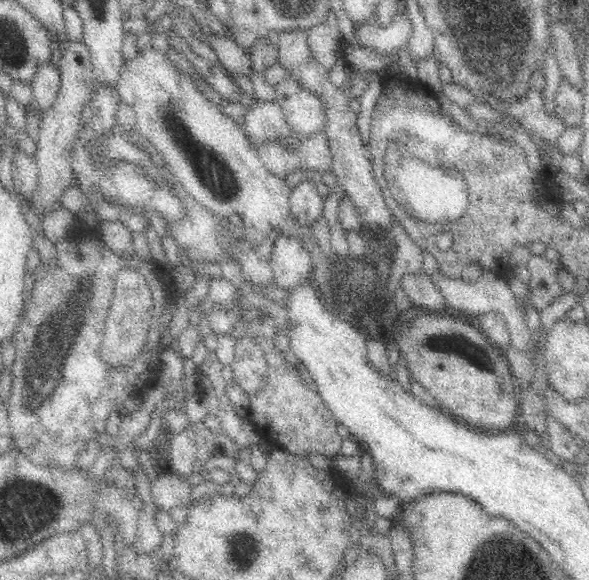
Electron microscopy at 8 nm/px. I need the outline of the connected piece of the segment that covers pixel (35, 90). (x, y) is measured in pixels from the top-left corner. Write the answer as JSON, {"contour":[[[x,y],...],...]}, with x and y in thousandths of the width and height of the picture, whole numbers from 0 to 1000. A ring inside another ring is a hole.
{"contour":[[[78,110],[63,119],[63,131],[53,147],[53,164],[61,178],[58,190],[66,197],[81,191],[102,160],[104,129],[93,114]]]}

